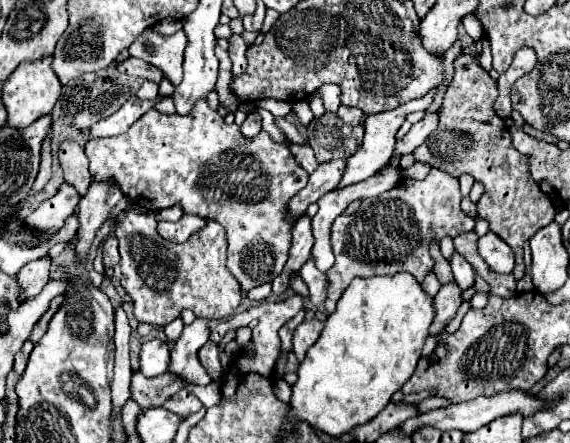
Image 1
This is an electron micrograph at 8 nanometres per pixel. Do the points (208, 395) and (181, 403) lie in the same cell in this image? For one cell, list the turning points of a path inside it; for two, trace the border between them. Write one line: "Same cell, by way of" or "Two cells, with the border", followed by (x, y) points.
Two cells, with the border (185, 388), (191, 395), (196, 396), (196, 398), (198, 398), (198, 400), (202, 402), (203, 406)

